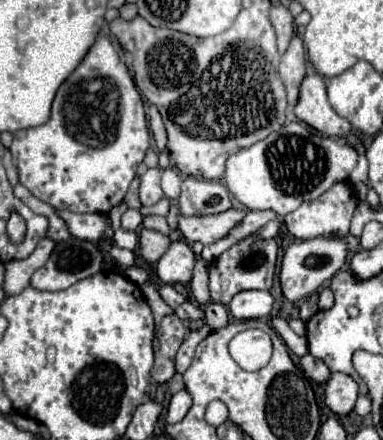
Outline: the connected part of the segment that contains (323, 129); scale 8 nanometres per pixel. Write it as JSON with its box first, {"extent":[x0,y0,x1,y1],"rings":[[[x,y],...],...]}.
{"extent":[295,73,365,155],"rings":[[[313,73],[307,75],[303,85],[301,85],[301,95],[299,103],[295,105],[295,115],[305,121],[309,127],[317,129],[319,133],[333,137],[339,135],[343,139],[351,139],[351,147],[363,155],[365,147],[359,139],[359,135],[353,131],[351,123],[343,117],[339,117],[333,107],[327,101],[327,91],[325,91],[325,81],[321,75]]]}

